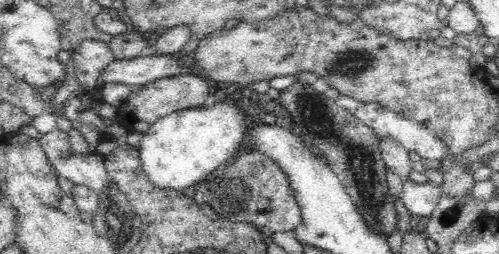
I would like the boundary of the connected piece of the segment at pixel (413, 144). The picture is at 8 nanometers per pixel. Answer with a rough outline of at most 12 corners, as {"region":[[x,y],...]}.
{"region":[[339,95],[337,106],[427,165],[445,158],[423,125],[377,103]]}

